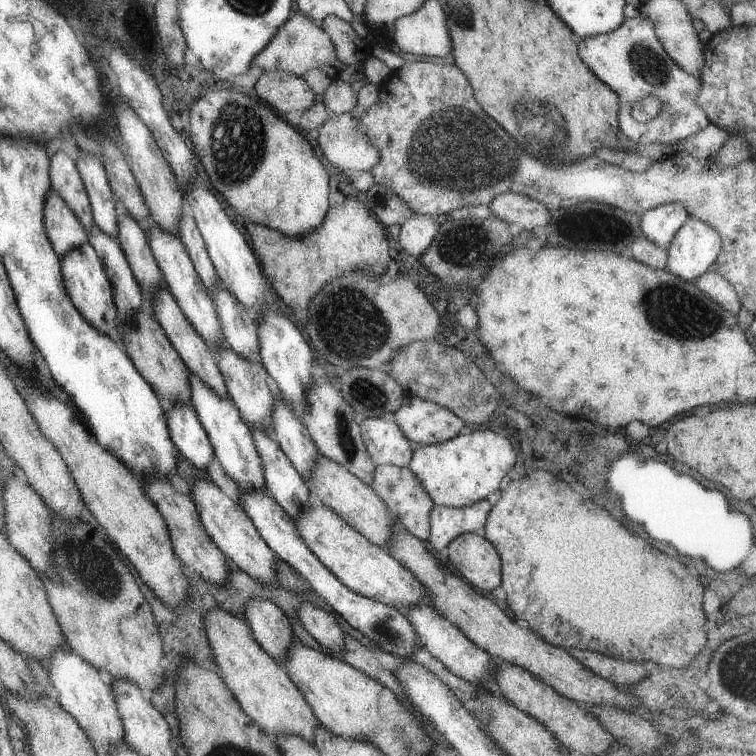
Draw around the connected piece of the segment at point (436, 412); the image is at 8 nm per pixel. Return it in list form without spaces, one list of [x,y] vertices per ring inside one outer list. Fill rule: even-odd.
[[[405,396],[393,414],[401,432],[420,446],[445,443],[465,425],[447,408],[417,397]]]

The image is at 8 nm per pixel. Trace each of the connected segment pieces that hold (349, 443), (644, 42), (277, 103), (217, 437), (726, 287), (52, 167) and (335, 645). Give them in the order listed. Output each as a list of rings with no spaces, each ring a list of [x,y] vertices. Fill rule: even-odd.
[[[312,379],[312,386],[304,394],[305,409],[299,417],[317,447],[319,455],[336,462],[361,482],[369,485],[376,466],[366,451],[366,446],[360,435],[359,425],[353,421],[354,410],[337,391],[329,382],[325,382],[325,379],[322,384]]]
[[[624,17],[615,30],[586,36],[576,45],[583,64],[618,96],[618,127],[625,143],[674,143],[703,130],[709,124],[695,102],[700,80],[681,70],[669,58],[656,37],[653,23],[647,17]],[[647,95],[661,102],[660,109],[653,118],[640,123],[633,120],[630,110],[633,104]]]
[[[262,71],[256,79],[252,95],[284,116],[291,110],[303,112],[315,100],[315,94],[300,76],[285,71]]]
[[[188,370],[188,383],[190,390],[190,404],[194,408],[197,420],[206,432],[210,445],[212,446],[214,456],[217,458],[221,468],[225,474],[233,480],[237,487],[244,489],[245,491],[256,491],[257,489],[264,488],[264,478],[262,473],[261,457],[258,456],[251,433],[250,428],[247,426],[234,407],[232,401],[219,398],[205,383],[201,382],[200,378],[197,378],[193,373]]]
[[[713,269],[698,276],[693,284],[728,313],[736,315],[739,312],[740,302],[736,295],[736,289],[726,278],[718,275]]]
[[[57,151],[50,157],[48,166],[50,189],[73,211],[84,231],[94,225],[88,196],[76,169],[76,163]]]
[[[305,602],[296,610],[296,616],[302,627],[333,655],[342,650],[345,633],[329,612]]]

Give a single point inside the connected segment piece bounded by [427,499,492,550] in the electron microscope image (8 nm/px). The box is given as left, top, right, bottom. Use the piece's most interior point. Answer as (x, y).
(446, 523)

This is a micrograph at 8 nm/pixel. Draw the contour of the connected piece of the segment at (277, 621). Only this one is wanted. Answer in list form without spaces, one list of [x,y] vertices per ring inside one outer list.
[[[249,599],[243,619],[256,643],[269,656],[282,663],[294,639],[291,620],[284,612],[275,603],[263,599]]]

